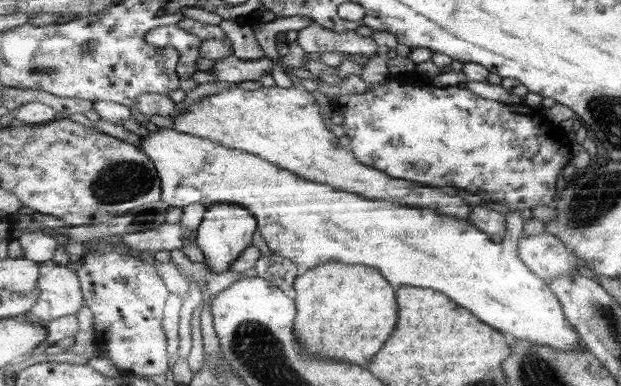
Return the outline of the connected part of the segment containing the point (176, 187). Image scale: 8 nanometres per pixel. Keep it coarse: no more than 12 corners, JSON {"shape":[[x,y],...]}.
{"shape":[[162,128],[167,206],[244,206],[300,275],[372,266],[578,351],[556,292],[468,219]]}

